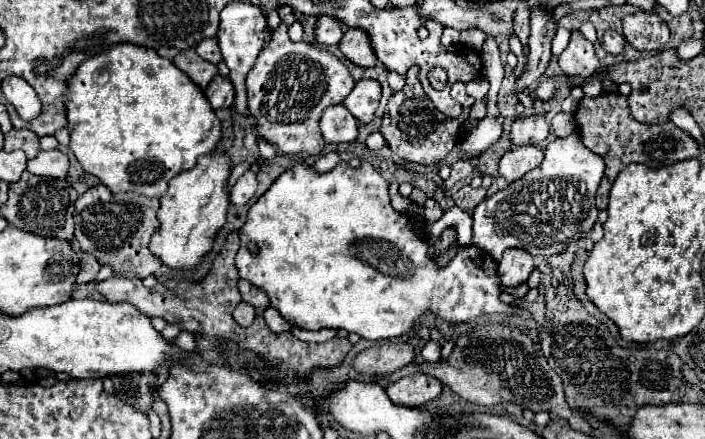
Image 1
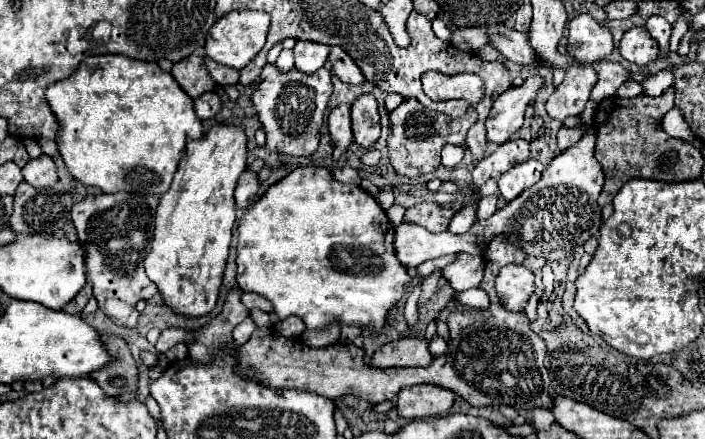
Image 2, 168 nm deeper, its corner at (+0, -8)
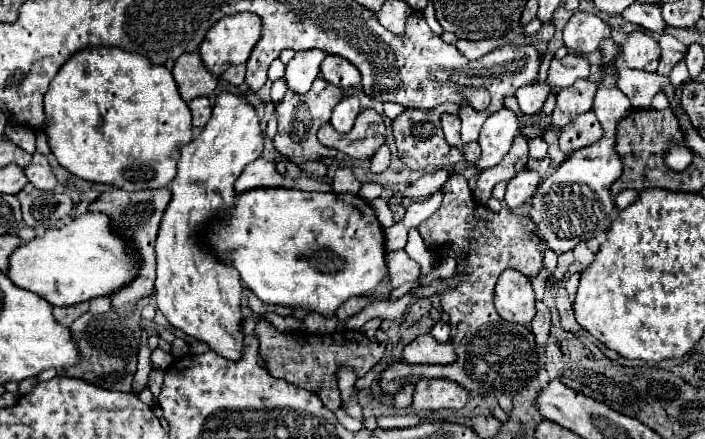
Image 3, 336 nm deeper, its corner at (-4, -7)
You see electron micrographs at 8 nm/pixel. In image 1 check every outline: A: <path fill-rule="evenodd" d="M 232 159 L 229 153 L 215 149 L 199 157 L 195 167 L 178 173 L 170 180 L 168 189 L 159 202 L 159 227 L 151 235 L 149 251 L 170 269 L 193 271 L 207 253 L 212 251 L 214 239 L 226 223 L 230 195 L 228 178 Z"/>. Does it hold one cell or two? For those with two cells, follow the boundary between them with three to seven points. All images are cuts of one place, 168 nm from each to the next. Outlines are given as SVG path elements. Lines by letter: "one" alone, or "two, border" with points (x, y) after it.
A: one

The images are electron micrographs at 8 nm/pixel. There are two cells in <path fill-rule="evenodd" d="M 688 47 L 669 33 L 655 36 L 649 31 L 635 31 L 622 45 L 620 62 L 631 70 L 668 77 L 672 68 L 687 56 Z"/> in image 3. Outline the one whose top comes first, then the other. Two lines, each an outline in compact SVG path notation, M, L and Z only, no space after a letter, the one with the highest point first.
M649 31L632 32L622 45L620 62L631 70L657 73L660 59L660 45L656 36Z
M669 33L656 36L656 39L661 49L661 59L657 73L668 77L668 74L673 70L672 68L676 67L676 64L687 56L689 46L685 46Z

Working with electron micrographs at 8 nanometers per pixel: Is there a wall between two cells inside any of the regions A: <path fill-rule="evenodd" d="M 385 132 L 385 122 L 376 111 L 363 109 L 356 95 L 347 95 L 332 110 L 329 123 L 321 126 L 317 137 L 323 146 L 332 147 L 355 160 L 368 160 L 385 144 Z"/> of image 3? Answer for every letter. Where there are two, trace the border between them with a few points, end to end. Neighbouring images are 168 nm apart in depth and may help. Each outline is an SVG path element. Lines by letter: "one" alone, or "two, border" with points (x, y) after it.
A: two, border (363, 109), (355, 117), (352, 127), (346, 132), (339, 132), (328, 123)

